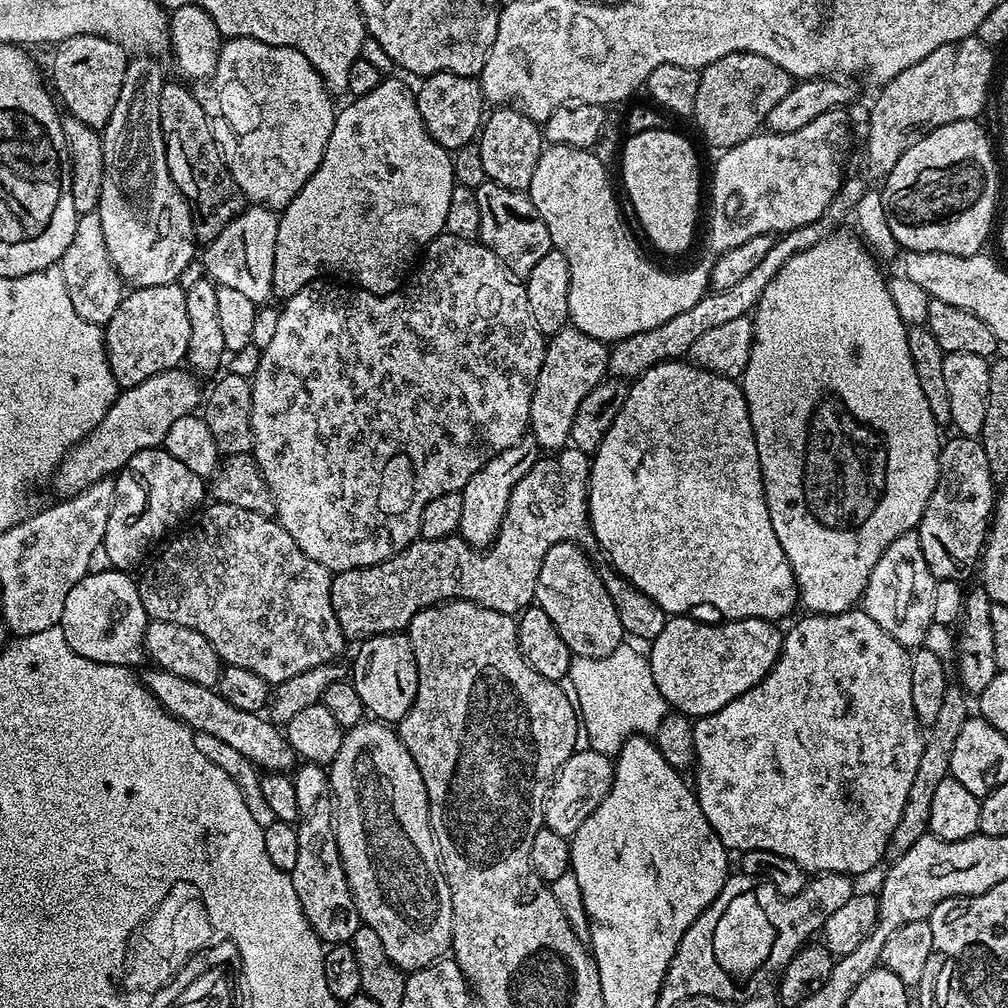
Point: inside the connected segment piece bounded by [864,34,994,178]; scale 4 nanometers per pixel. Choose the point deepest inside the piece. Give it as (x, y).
(950, 85)

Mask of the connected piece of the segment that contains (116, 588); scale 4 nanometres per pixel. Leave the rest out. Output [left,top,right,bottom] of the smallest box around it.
[58,569,150,668]

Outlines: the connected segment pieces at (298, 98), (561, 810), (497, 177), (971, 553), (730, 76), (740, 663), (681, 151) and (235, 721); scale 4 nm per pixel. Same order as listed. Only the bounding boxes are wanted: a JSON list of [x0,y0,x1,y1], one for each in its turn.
[[198,36,338,210],[544,752,613,837],[478,106,546,190],[918,434,998,582],[691,52,794,150],[646,614,784,718],[622,127,700,256],[142,671,298,774]]

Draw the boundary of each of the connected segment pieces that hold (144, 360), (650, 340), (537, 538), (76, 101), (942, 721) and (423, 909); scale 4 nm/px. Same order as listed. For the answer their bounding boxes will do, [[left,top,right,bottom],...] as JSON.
[[102,283,190,389],[608,176,866,382],[330,447,592,642],[52,36,129,129],[886,686,970,862],[330,722,452,973]]

